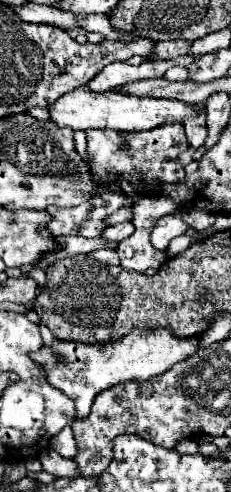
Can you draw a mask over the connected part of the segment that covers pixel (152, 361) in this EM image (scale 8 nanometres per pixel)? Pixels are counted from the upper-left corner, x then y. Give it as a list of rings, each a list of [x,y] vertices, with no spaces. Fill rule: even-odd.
[[[132,330],[124,338],[116,342],[106,344],[94,344],[86,346],[82,342],[66,342],[66,340],[54,340],[54,346],[44,346],[36,354],[32,354],[32,360],[44,366],[48,382],[66,392],[76,404],[76,416],[74,418],[86,418],[90,414],[90,406],[106,388],[112,388],[116,384],[124,382],[142,382],[148,378],[154,378],[168,368],[172,368],[176,362],[188,358],[196,350],[198,338],[176,338],[170,330]]]

